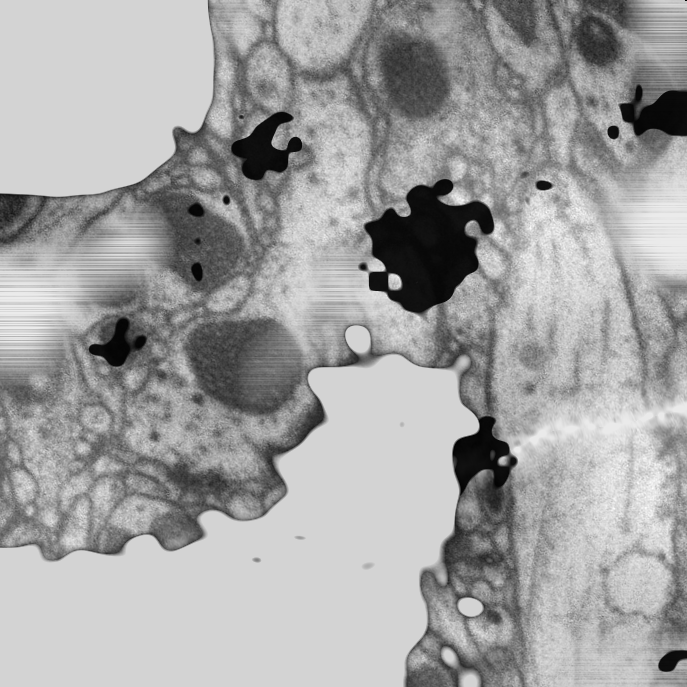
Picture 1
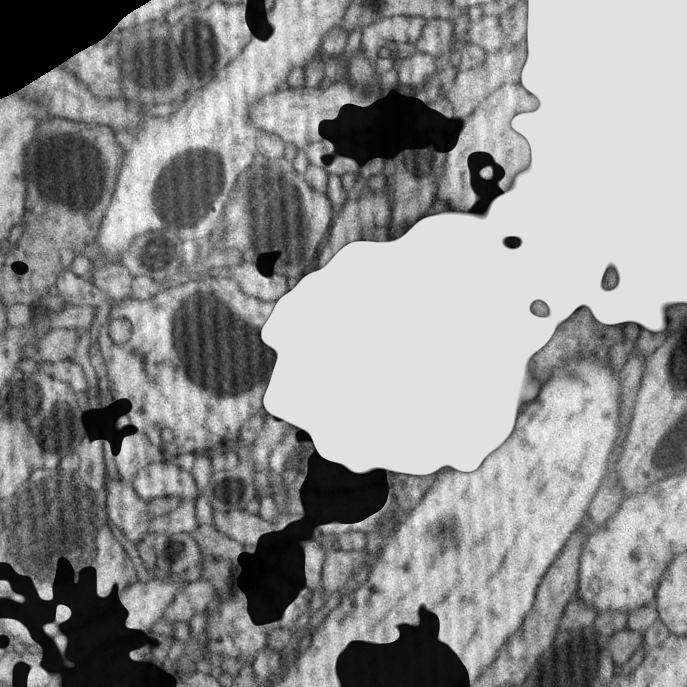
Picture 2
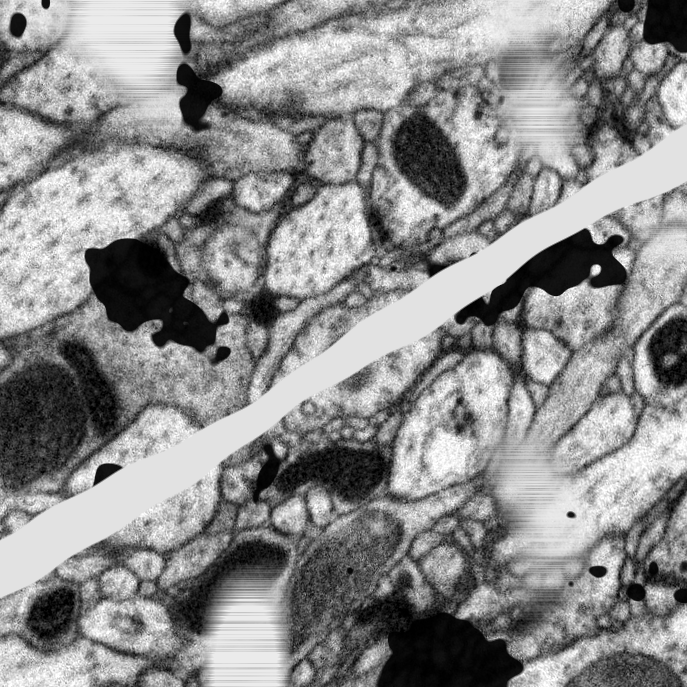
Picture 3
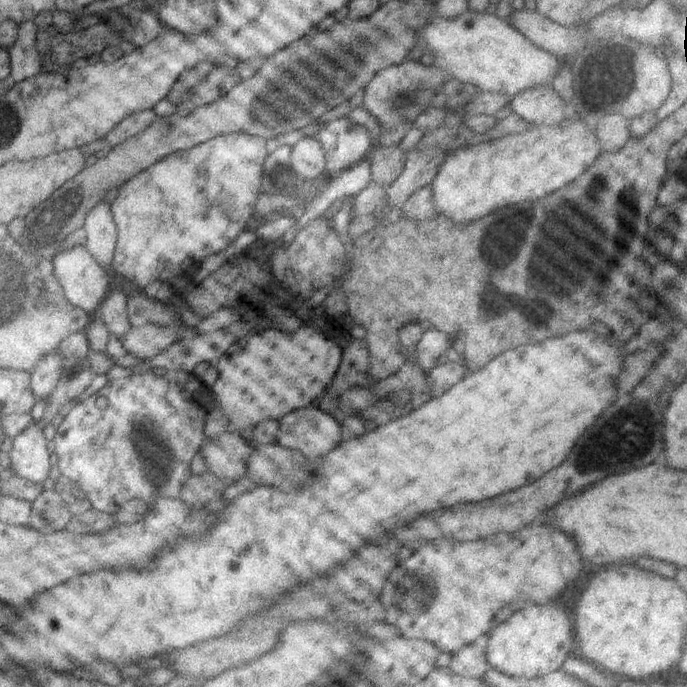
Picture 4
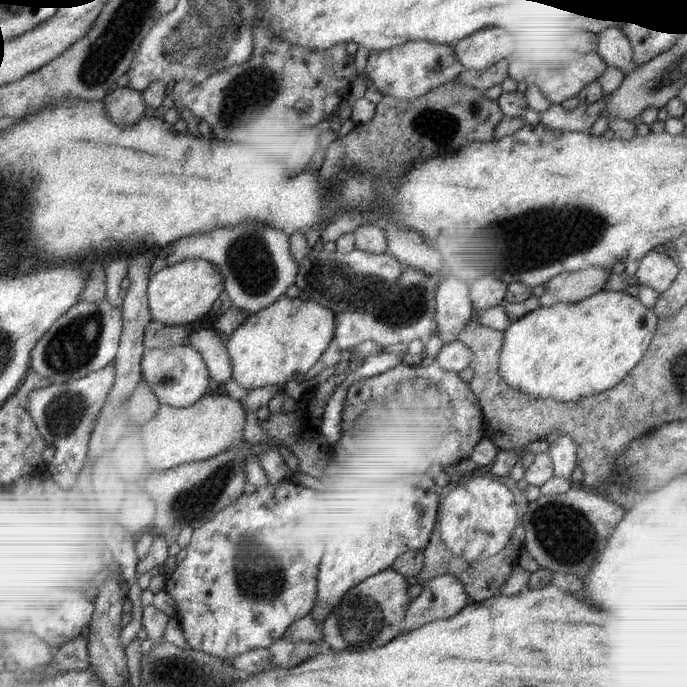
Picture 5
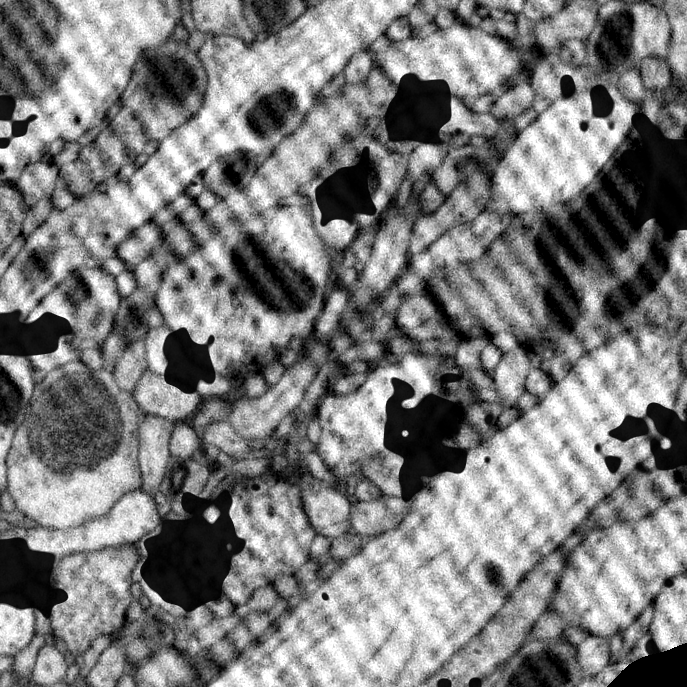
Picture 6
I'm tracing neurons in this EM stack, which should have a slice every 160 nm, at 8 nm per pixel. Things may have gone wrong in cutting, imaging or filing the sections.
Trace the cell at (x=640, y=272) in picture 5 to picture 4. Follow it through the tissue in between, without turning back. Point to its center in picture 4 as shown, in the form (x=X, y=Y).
(x=541, y=105)

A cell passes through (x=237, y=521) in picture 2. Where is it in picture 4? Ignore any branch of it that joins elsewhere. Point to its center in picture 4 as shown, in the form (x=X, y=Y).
(x=112, y=308)

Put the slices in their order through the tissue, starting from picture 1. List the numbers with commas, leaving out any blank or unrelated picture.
1, 2, 6, 4, 3, 5

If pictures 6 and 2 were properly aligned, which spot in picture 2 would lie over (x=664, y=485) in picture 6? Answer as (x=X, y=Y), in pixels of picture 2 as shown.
(x=645, y=476)

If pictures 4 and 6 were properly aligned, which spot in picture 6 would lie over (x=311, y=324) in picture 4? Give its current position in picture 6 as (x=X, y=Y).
(x=392, y=371)

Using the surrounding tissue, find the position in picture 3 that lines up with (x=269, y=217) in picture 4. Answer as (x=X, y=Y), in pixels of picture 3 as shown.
(x=360, y=433)

